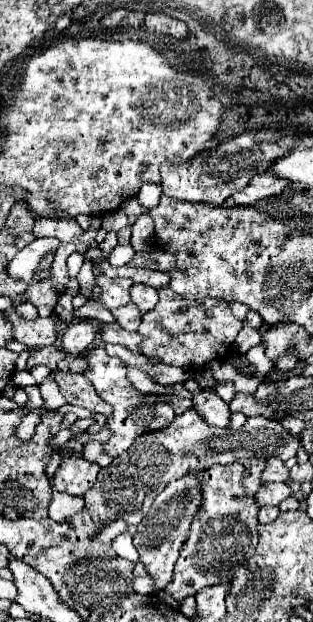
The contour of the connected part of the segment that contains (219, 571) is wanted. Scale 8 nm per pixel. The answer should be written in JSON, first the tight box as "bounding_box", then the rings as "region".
{"bounding_box":[165,458,263,600],"region":[[[249,458],[229,466],[211,466],[201,478],[203,506],[199,508],[189,538],[181,548],[181,556],[175,564],[173,580],[165,588],[175,600],[195,596],[201,588],[213,584],[227,584],[235,570],[247,562],[257,548],[257,510],[253,494],[263,484],[261,470],[263,460]]]}

